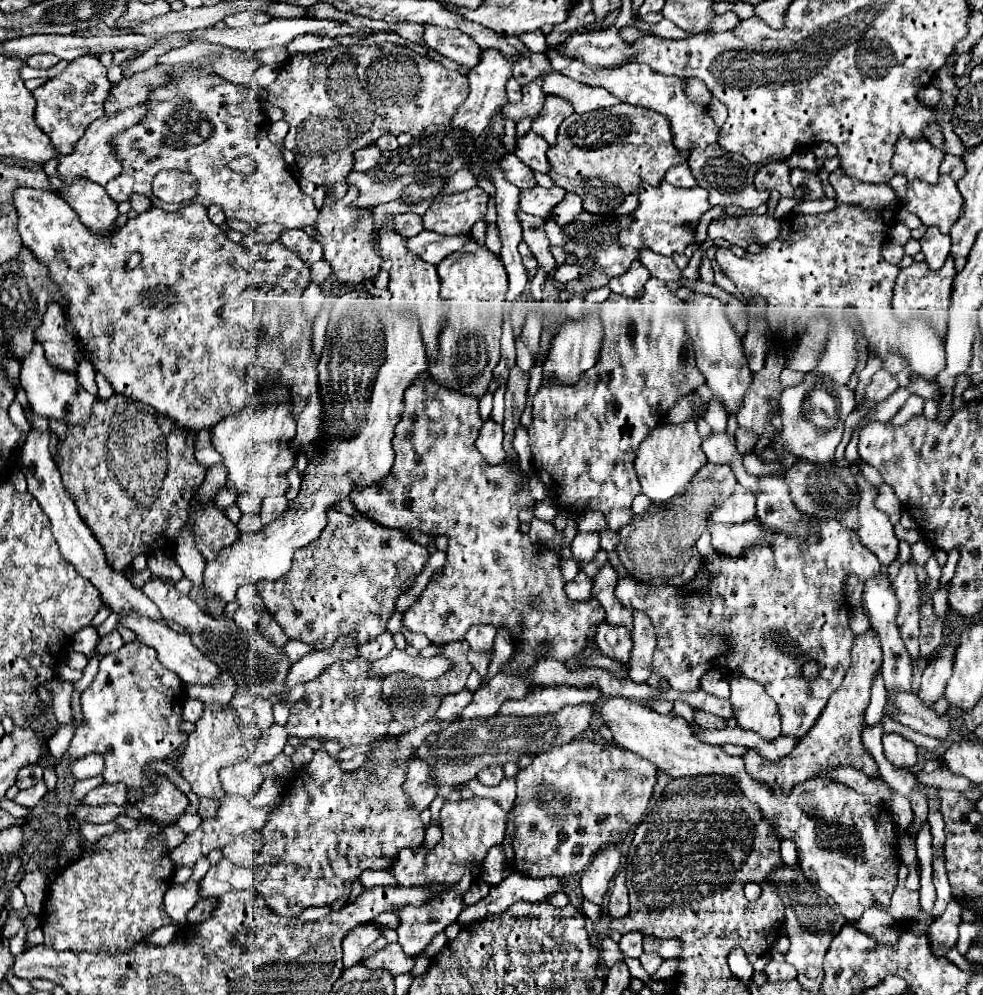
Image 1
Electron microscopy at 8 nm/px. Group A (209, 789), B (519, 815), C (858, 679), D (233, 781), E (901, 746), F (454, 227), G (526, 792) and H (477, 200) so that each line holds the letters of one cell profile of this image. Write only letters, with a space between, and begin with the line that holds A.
A
B G
C
D
E
F H

